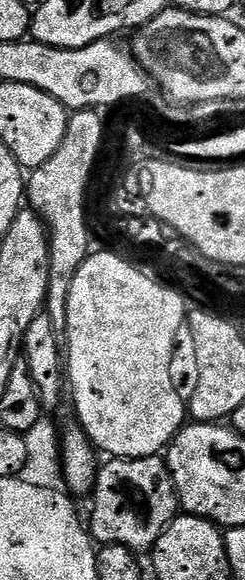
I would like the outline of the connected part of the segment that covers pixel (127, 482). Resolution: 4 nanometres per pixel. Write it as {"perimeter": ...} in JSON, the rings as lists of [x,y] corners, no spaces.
{"perimeter":[[[159,456],[104,461],[95,482],[94,498],[91,522],[89,518],[92,539],[103,546],[124,546],[136,552],[154,550],[157,540],[180,509],[171,473],[166,461]]]}

